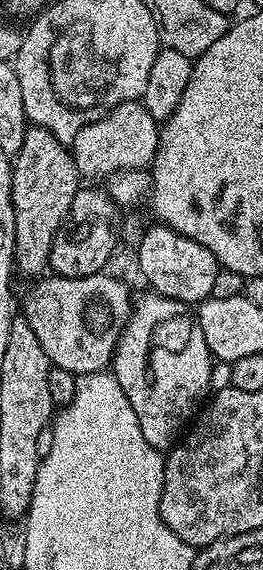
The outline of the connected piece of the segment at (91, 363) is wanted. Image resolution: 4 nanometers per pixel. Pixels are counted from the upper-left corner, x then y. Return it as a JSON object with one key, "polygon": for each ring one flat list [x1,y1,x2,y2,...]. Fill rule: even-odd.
{"polygon":[[54,275,53,280,41,278,34,283,38,284,25,300,23,315,31,330,35,330,35,338,39,338,39,346,43,346,52,367,67,370,76,377,104,372,110,367,118,330,129,323,131,296,129,300,129,288,123,281,109,275,83,278]]}

